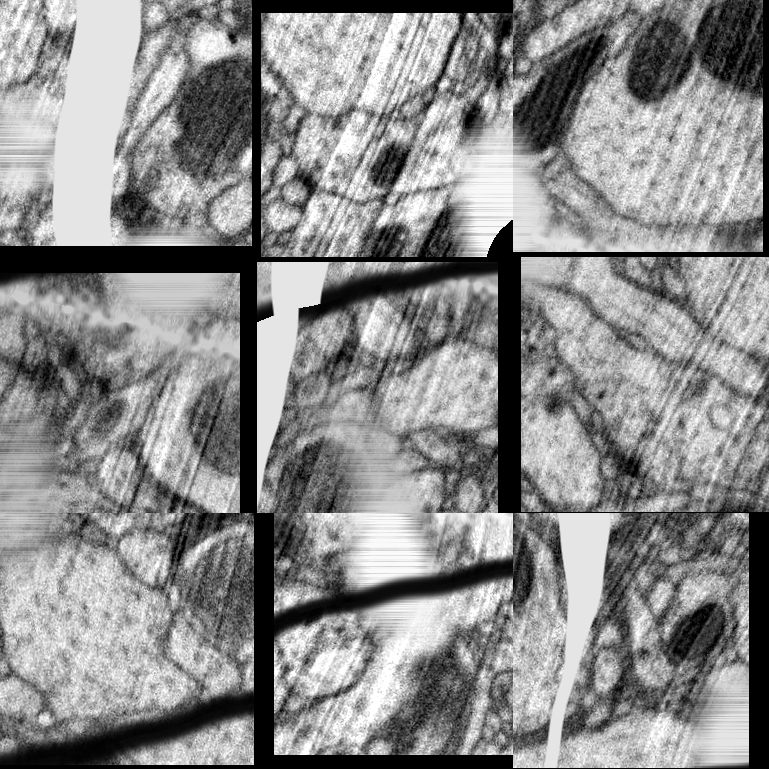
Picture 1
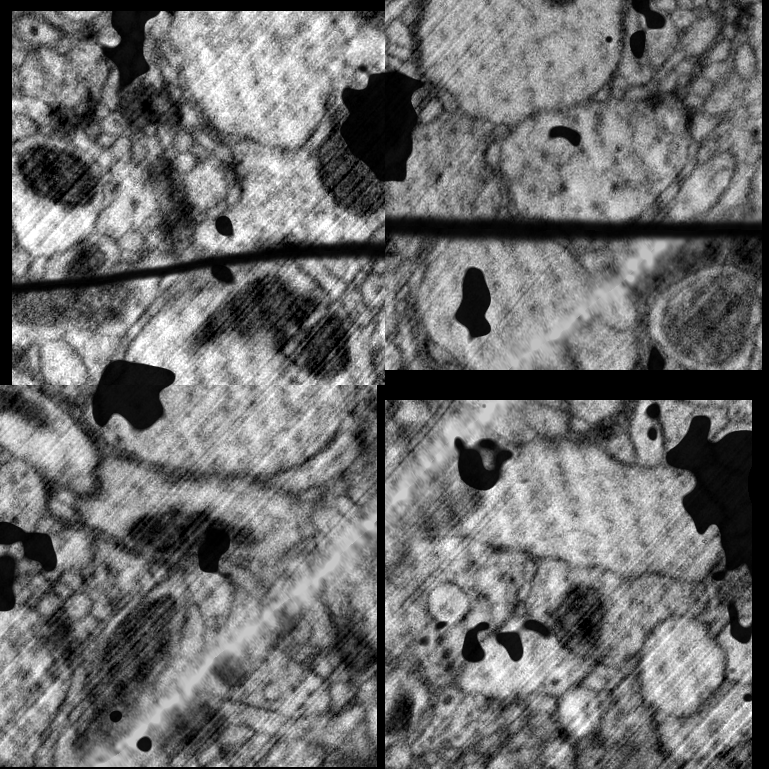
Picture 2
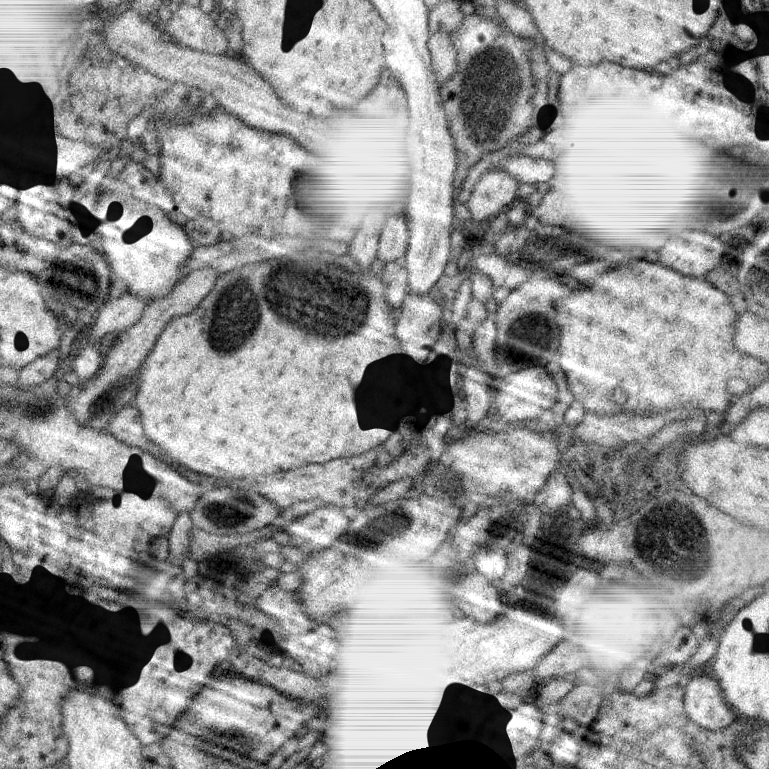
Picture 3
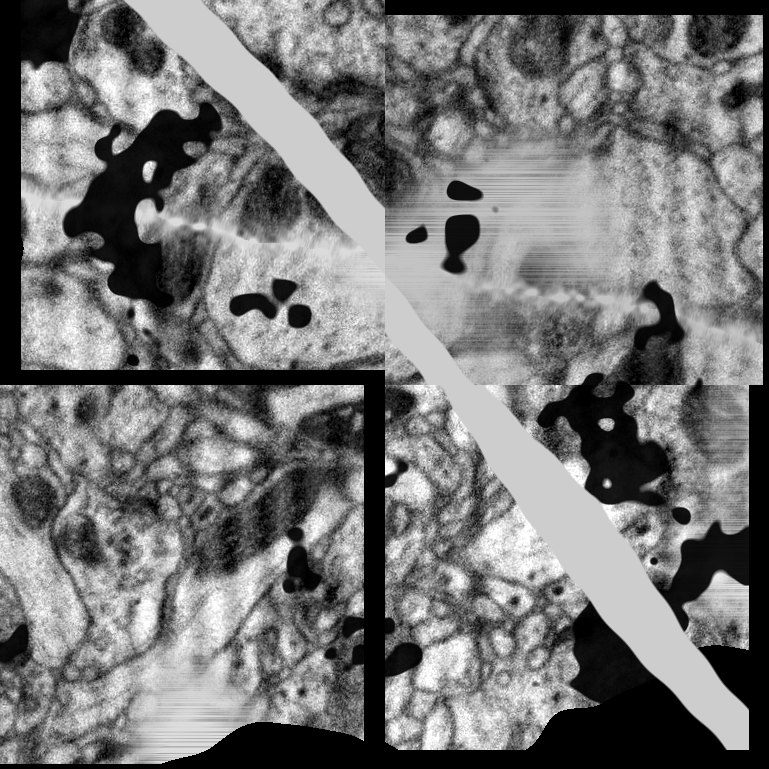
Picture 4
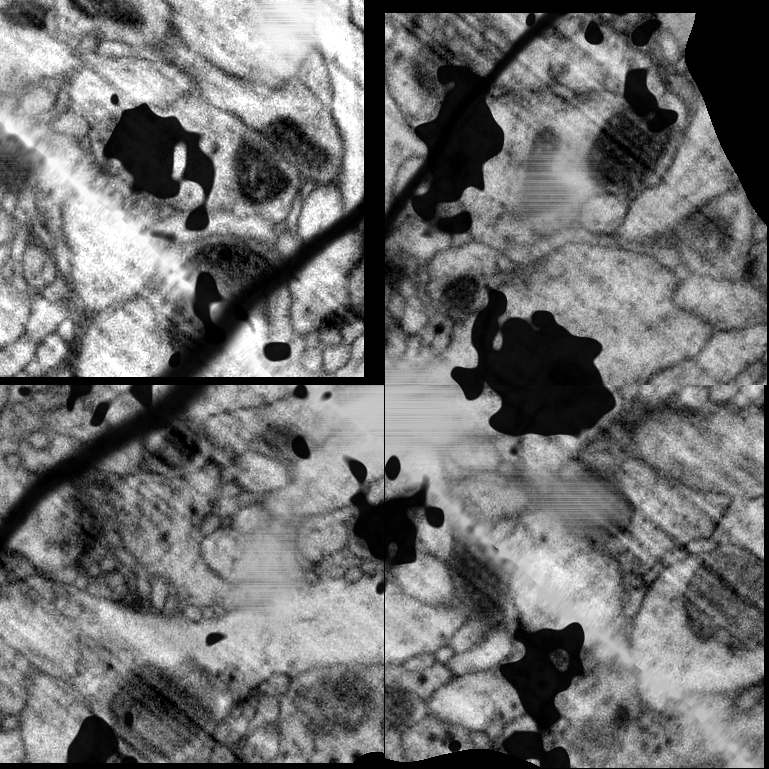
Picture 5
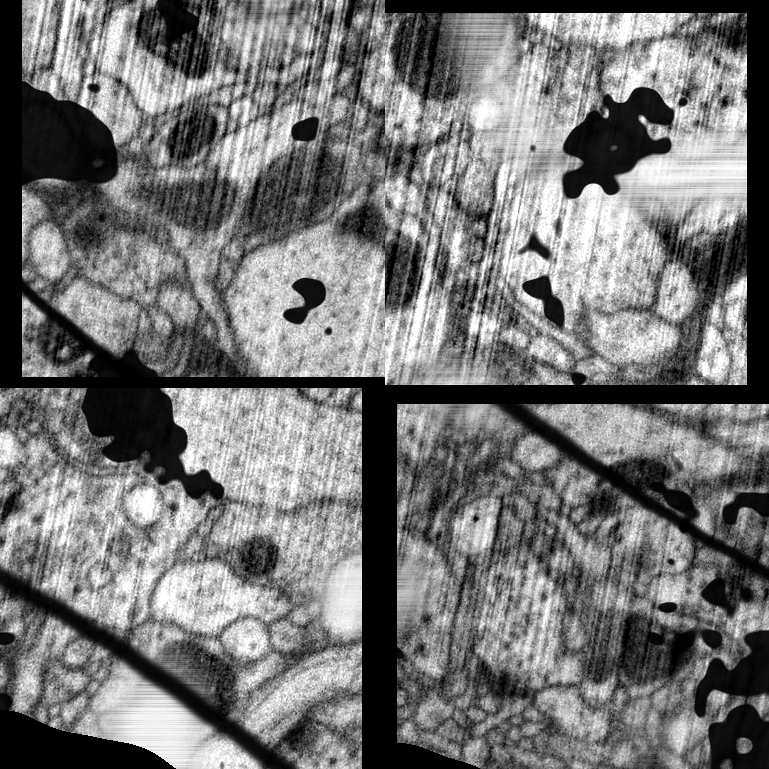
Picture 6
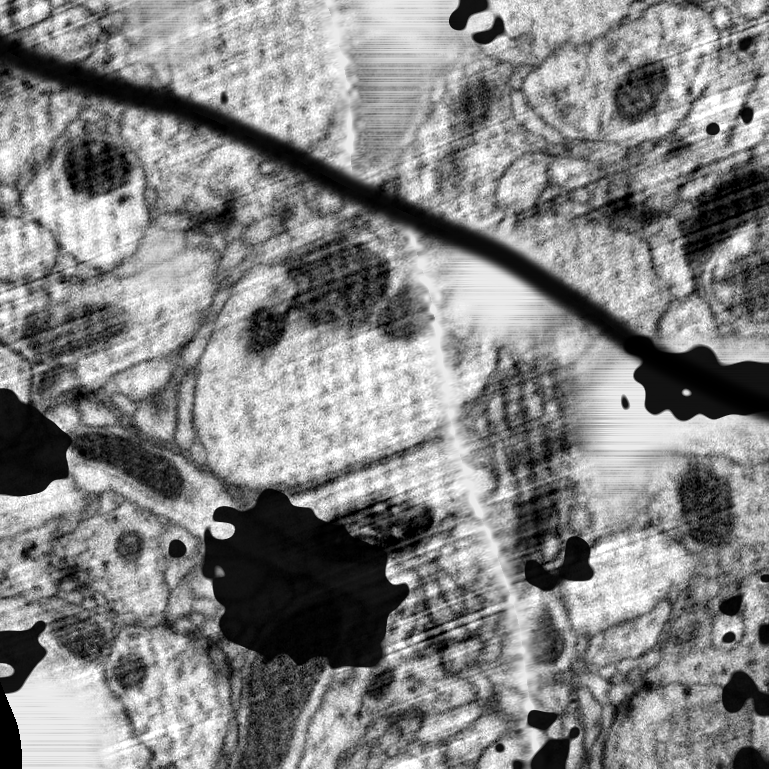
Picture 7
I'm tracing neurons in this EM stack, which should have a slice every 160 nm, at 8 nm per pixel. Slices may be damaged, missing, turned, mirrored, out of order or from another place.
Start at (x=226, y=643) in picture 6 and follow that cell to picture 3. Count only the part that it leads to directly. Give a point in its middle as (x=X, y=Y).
(x=703, y=701)

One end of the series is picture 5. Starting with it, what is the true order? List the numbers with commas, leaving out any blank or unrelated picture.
5, 3, 1, 4, 7, 2, 6

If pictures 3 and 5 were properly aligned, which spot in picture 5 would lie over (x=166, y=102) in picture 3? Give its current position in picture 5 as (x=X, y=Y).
(x=83, y=61)

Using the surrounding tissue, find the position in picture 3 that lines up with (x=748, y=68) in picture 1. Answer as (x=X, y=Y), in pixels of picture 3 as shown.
(x=323, y=309)

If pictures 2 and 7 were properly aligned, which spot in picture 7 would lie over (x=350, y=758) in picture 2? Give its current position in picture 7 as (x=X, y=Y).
(x=505, y=737)

